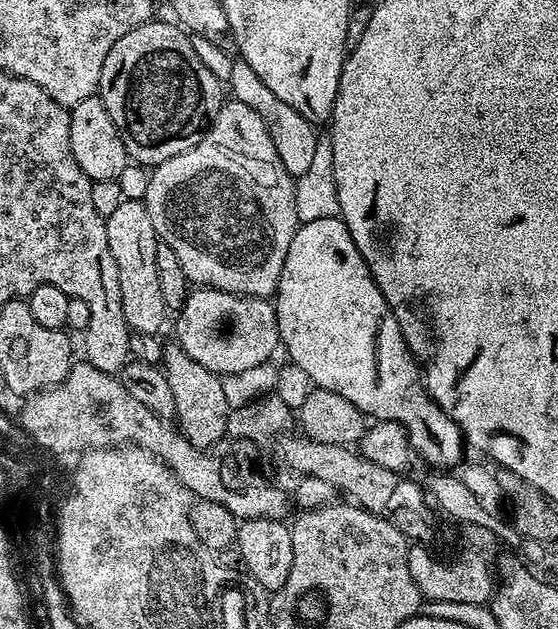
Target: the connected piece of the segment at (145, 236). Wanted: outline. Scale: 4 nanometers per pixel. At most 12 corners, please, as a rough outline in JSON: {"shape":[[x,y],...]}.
{"shape":[[140,200],[107,218],[125,320],[158,331],[167,309],[157,231]]}

